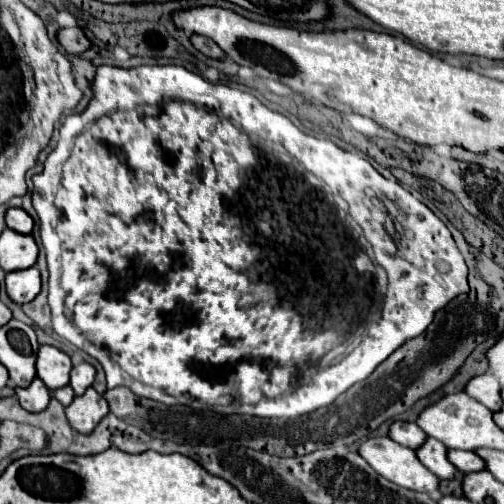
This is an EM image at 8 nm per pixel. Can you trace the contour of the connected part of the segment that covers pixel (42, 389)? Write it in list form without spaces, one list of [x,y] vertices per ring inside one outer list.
[[[33,378],[27,388],[15,388],[15,396],[27,412],[39,412],[49,404],[49,390],[39,378]]]

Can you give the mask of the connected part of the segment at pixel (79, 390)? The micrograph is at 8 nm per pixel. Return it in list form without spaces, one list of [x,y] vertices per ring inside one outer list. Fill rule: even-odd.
[[[81,362],[81,364],[73,366],[69,384],[75,390],[75,394],[81,396],[93,384],[93,378],[95,378],[95,368],[91,364],[87,364],[87,362]]]

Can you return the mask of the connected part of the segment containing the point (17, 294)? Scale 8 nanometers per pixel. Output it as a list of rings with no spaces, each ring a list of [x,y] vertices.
[[[25,268],[25,270],[15,270],[5,276],[7,284],[7,294],[13,302],[25,304],[31,302],[39,290],[41,290],[41,278],[37,268]]]

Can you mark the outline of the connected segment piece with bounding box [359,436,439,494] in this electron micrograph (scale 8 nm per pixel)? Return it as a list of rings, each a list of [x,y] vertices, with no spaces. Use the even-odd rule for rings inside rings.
[[[385,436],[365,440],[359,446],[359,454],[377,474],[397,486],[427,494],[435,492],[439,486],[439,478],[417,460],[415,450],[399,446]]]

